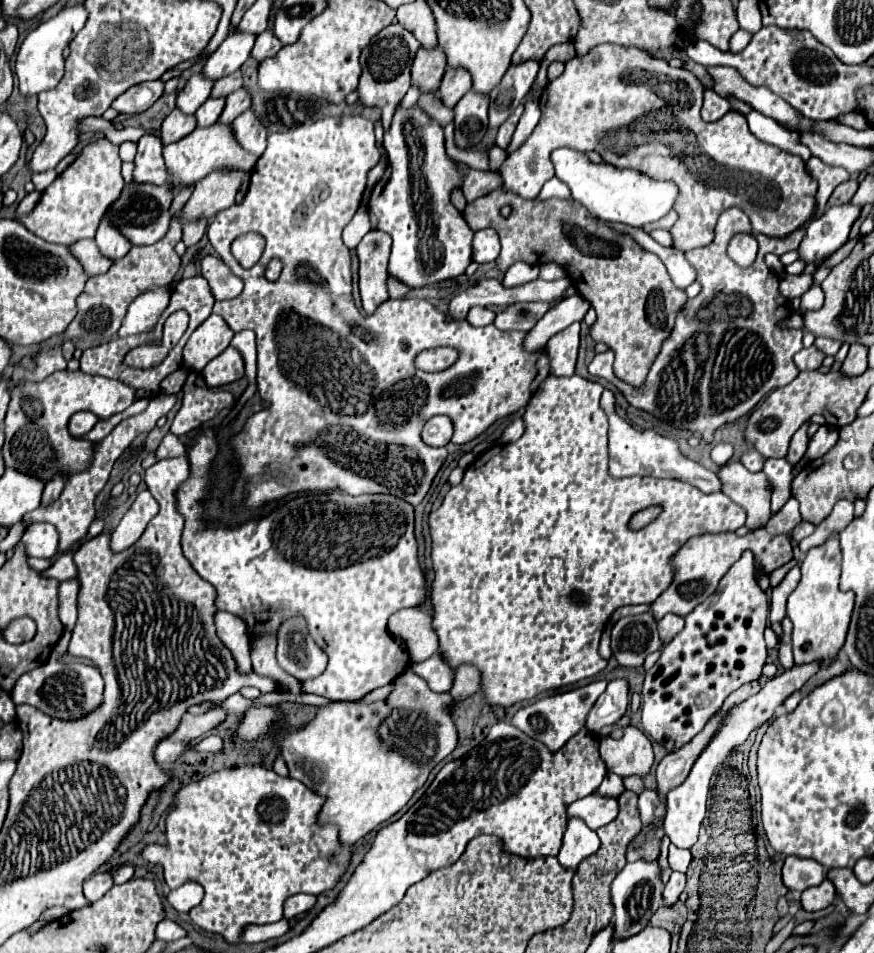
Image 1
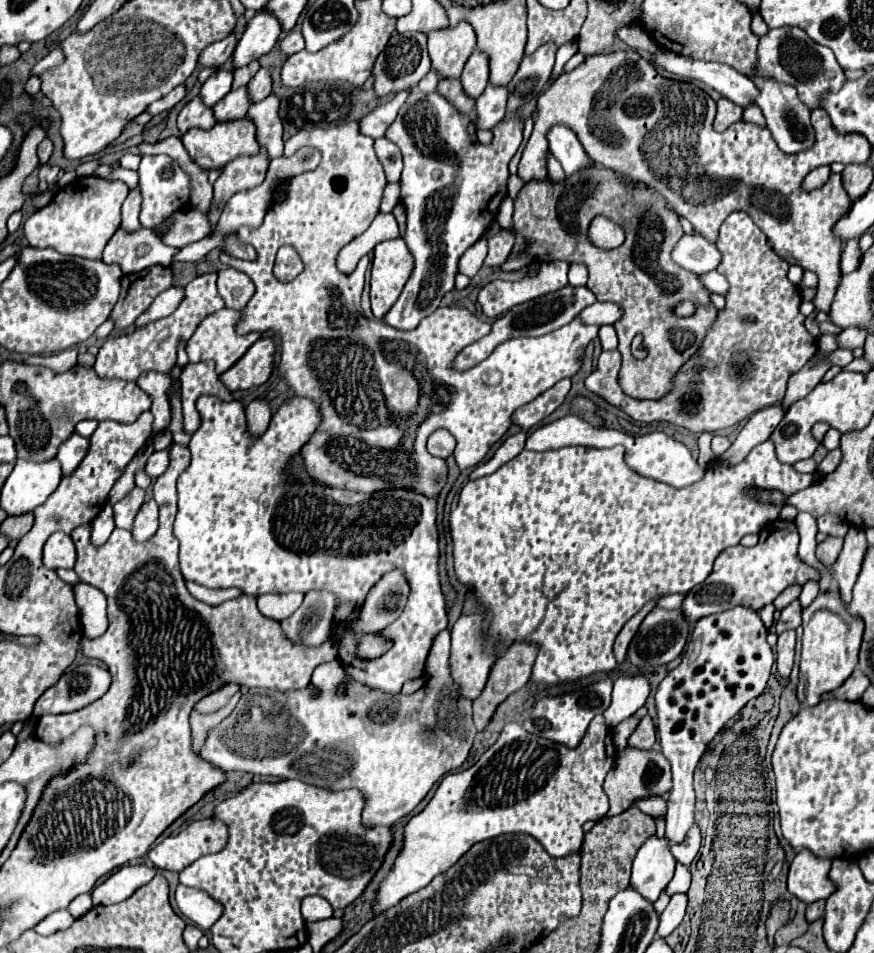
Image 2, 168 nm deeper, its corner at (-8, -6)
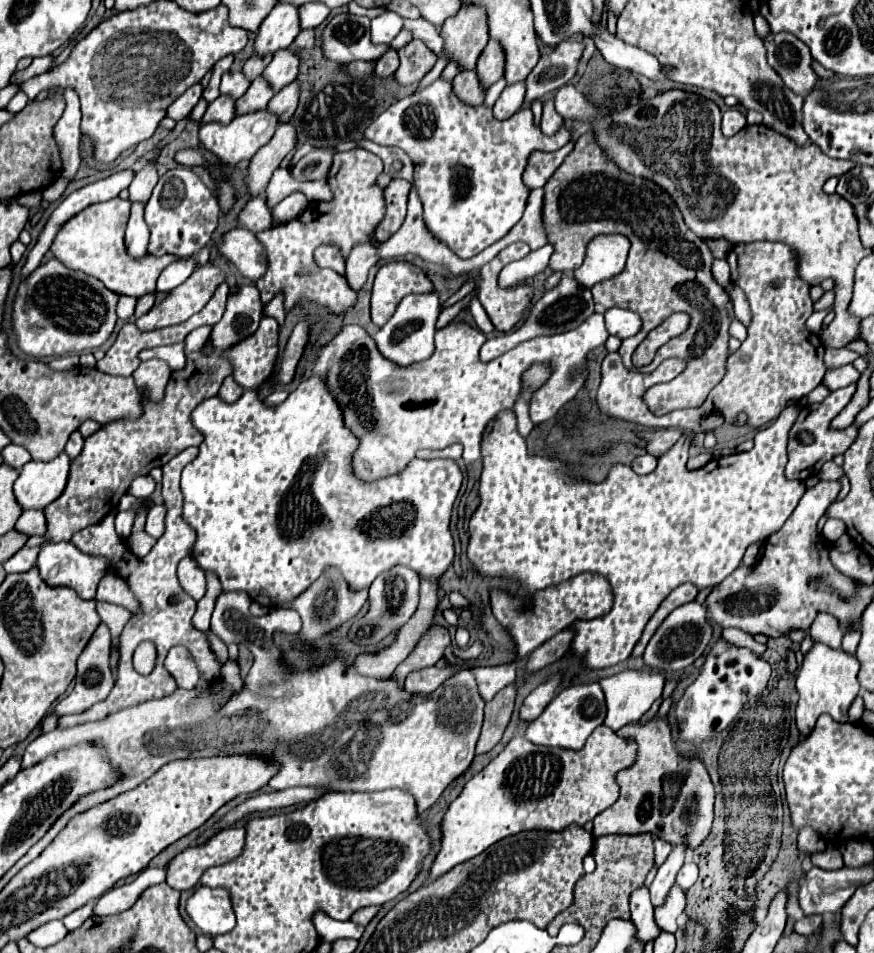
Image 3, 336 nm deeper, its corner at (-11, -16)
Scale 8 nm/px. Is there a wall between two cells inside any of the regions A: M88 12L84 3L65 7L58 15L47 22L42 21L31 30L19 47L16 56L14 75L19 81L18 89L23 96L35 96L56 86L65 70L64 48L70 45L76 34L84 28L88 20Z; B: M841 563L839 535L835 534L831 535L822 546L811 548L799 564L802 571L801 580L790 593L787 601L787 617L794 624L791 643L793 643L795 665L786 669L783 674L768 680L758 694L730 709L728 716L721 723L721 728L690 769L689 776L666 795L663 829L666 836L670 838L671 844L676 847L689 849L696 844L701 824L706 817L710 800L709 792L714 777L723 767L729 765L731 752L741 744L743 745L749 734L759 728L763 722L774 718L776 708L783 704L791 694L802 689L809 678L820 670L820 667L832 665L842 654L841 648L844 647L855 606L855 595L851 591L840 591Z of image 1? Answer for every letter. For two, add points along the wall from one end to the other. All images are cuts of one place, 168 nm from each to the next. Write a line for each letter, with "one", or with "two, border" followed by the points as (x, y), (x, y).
A: one
B: two, border (795, 665), (817, 662), (821, 666)

